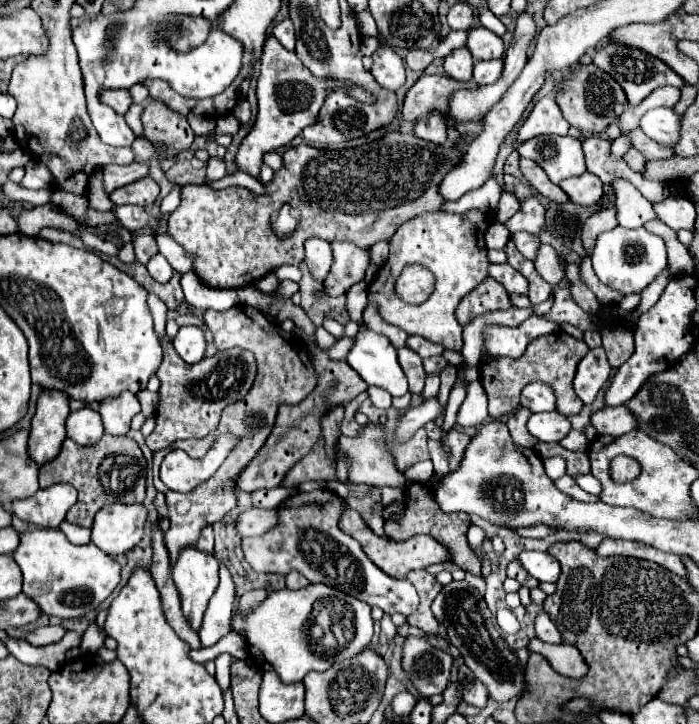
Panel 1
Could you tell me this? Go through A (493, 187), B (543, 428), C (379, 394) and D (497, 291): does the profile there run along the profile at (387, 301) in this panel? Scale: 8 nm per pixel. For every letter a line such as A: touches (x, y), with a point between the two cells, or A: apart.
A: touches (466, 212)
B: apart
C: apart
D: touches (462, 298)

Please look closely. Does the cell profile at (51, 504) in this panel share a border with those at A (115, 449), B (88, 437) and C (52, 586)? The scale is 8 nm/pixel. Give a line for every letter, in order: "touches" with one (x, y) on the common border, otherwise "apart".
A: touches (68, 483)
B: apart
C: touches (47, 528)

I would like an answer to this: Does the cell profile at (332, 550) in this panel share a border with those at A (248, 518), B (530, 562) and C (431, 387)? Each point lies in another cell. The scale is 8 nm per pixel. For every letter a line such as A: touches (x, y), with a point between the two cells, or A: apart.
A: touches (268, 530)
B: apart
C: apart

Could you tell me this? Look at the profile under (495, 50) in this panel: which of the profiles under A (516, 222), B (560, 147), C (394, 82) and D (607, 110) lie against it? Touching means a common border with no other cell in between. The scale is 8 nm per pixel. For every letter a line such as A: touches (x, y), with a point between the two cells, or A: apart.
A: apart
B: apart
C: apart
D: apart

